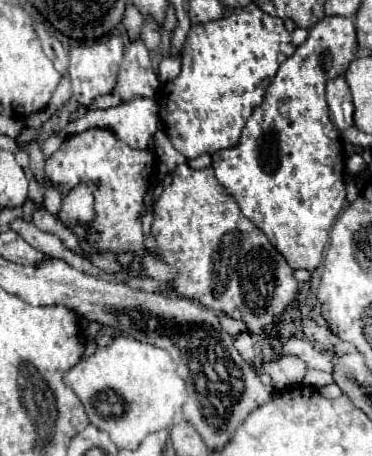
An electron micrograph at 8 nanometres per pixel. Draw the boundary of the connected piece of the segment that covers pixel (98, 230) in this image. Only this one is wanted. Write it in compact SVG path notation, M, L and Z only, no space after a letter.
M87 129L71 135L65 143L47 159L45 173L51 185L65 197L79 183L97 183L95 189L95 217L89 227L77 223L69 227L77 237L89 241L97 251L141 251L143 233L139 221L139 209L143 205L145 191L149 187L149 175L153 171L153 153L127 147L107 129Z

